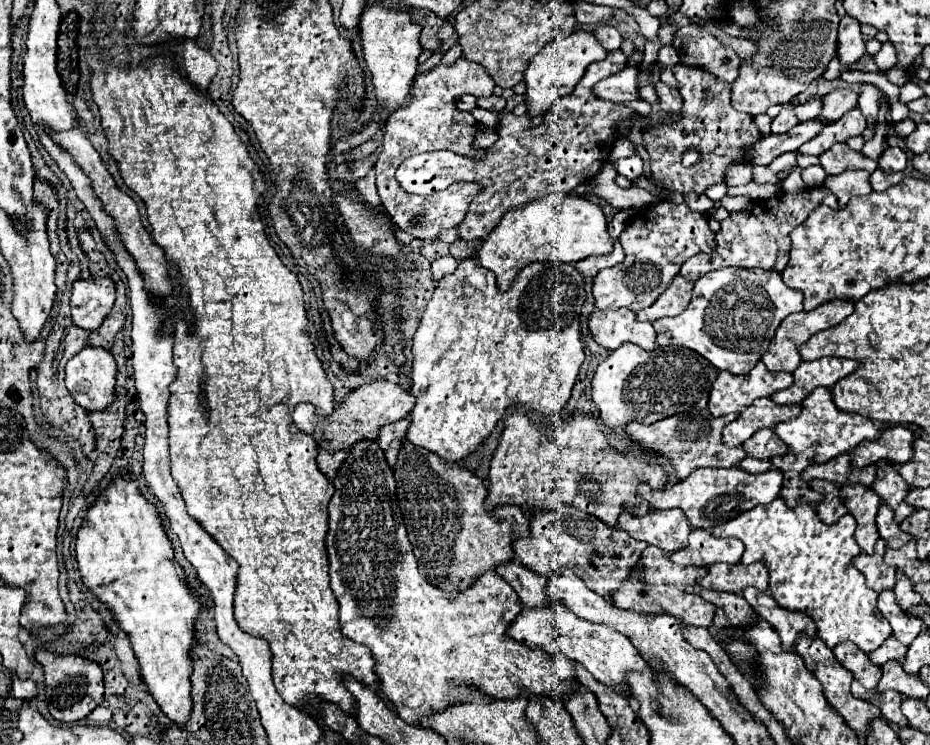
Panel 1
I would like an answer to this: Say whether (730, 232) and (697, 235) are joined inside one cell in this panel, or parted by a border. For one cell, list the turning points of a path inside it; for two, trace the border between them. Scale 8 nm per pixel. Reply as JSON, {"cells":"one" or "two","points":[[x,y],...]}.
{"cells":"two","points":[[679,275],[681,267],[690,258],[693,258],[695,255],[701,253],[712,253],[716,249],[715,233]]}

